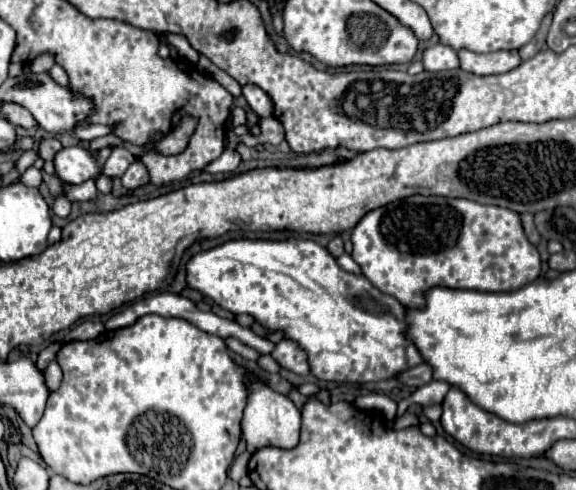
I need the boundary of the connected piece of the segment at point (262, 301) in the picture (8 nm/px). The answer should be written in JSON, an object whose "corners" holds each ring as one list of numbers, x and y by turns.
{"corners":[[311,239,287,241,227,241,211,251,197,253,187,263,187,283,191,289,211,297,233,315,249,313,269,329,285,329,285,337,295,339,309,355,311,375,331,383,371,383,385,381,423,363,423,355,405,339,407,309,395,297,383,295,363,275,343,271,335,257]]}

